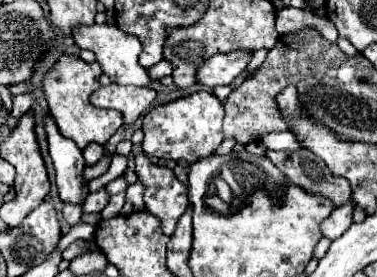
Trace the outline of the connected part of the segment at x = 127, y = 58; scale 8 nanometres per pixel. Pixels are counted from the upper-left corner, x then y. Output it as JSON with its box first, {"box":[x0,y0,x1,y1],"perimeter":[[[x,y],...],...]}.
{"box":[74,25,154,87],"perimeter":[[[88,25],[88,27],[80,27],[74,33],[74,41],[80,45],[80,49],[90,49],[96,53],[96,61],[100,63],[102,71],[112,79],[112,83],[118,85],[138,85],[138,87],[150,87],[154,83],[154,79],[148,75],[148,69],[144,69],[138,63],[140,57],[140,39],[126,35],[124,31],[120,31],[116,25]]]}

